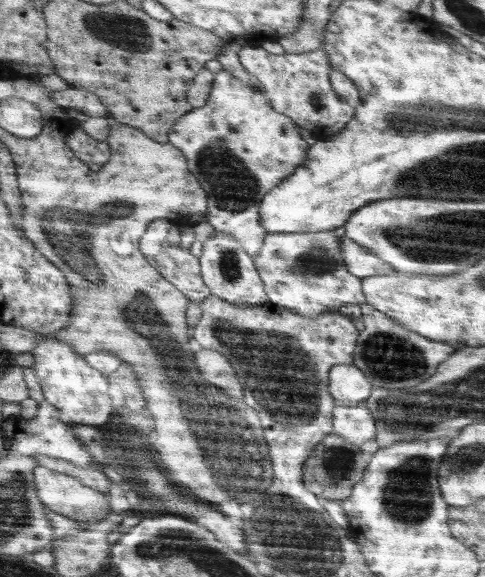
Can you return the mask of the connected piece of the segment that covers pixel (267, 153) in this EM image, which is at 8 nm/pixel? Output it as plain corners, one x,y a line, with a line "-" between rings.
219,70
206,104
173,124
168,142
182,151
188,170
206,191
209,225
232,235
249,257
257,257
267,235
260,226
259,204
270,189
304,164
311,148
295,121
274,110
264,89

